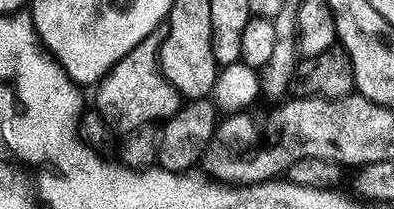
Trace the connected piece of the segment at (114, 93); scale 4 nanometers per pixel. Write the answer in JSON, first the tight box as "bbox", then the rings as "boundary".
{"bbox":[94,23,181,134],"boundary":[[[166,23],[158,24],[125,58],[118,60],[99,81],[94,107],[116,133],[126,134],[146,124],[165,122],[181,106],[181,97],[176,88],[159,69],[159,51],[167,37]]]}

